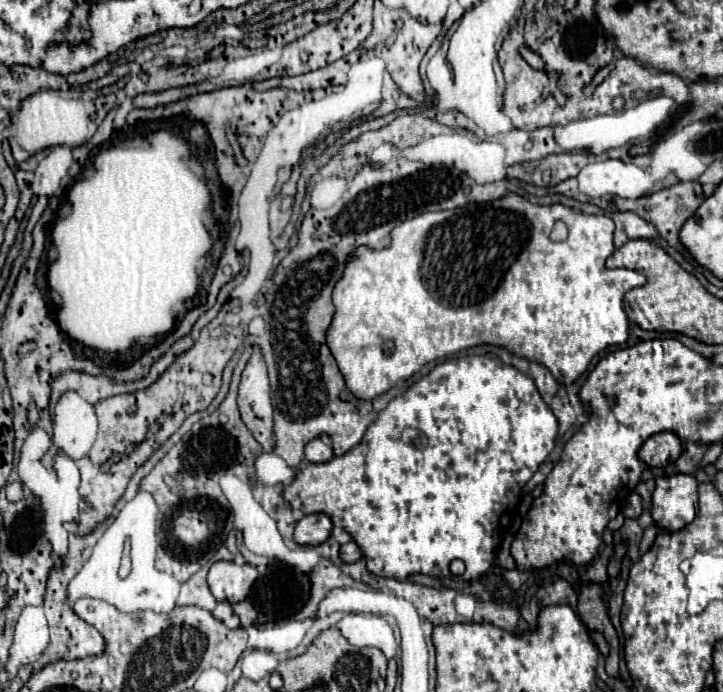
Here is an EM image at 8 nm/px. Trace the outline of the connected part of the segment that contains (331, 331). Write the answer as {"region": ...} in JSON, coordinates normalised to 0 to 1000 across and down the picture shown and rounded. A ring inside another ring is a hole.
{"region":[[[701,279],[693,288],[674,290],[674,293],[649,293],[643,299],[618,302],[618,305],[602,305],[602,308],[580,308],[571,316],[563,316],[541,334],[541,354],[530,360],[513,360],[505,354],[497,354],[491,363],[483,366],[477,377],[474,400],[461,415],[461,441],[463,455],[452,475],[452,499],[458,504],[458,513],[463,516],[469,536],[477,548],[480,562],[497,574],[497,577],[519,577],[521,571],[538,565],[546,551],[566,548],[568,542],[580,539],[585,527],[613,519],[618,513],[635,510],[649,501],[660,499],[685,499],[701,504],[707,513],[723,516],[729,522],[740,522],[751,530],[757,530],[765,545],[776,556],[790,556],[817,525],[817,519],[831,510],[834,504],[845,499],[859,499],[867,493],[870,484],[870,467],[867,455],[862,449],[862,426],[876,418],[892,412],[892,400],[884,392],[867,392],[867,389],[840,389],[837,377],[848,366],[848,319],[840,311],[806,311],[795,308],[787,299],[776,293],[765,296],[737,296],[726,285],[715,279]],[[768,319],[779,319],[787,328],[787,342],[779,351],[765,351],[759,345],[759,337],[765,331]]]}

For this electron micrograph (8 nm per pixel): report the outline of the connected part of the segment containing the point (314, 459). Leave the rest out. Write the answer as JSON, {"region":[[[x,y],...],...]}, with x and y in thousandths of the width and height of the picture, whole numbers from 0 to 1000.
{"region":[[[433,634],[422,643],[422,663],[430,669],[450,669],[461,663],[461,649],[450,643],[444,634]]]}

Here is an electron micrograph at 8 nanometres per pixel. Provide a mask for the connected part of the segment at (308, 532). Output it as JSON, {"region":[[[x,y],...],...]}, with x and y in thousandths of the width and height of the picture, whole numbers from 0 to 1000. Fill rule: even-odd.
{"region":[[[450,741],[422,744],[408,762],[408,782],[414,788],[441,788],[455,779],[458,764],[461,756]]]}

